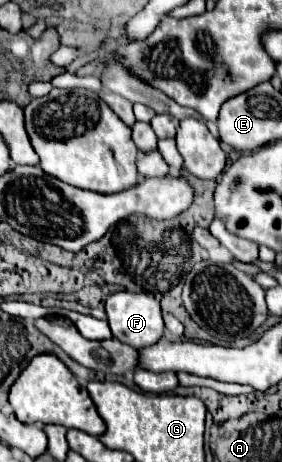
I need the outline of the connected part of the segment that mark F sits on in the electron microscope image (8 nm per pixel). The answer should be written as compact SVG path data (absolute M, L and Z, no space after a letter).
M115 292L105 302L111 332L131 348L145 348L163 338L163 318L157 300L149 294Z

